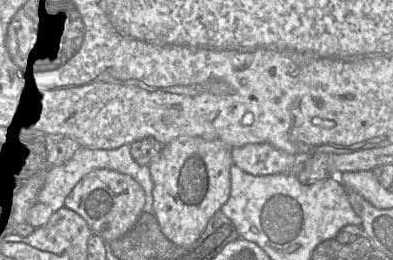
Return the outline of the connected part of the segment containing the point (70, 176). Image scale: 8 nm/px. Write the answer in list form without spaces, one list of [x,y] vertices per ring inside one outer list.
[[[123,145],[116,149],[93,149],[80,147],[73,157],[63,165],[51,166],[47,164],[47,180],[42,190],[40,201],[51,207],[56,212],[64,206],[66,197],[70,194],[75,185],[88,173],[97,169],[109,169],[131,176],[140,184],[145,192],[144,212],[154,214],[153,208],[153,181],[149,167],[138,164],[132,157],[130,145]]]

